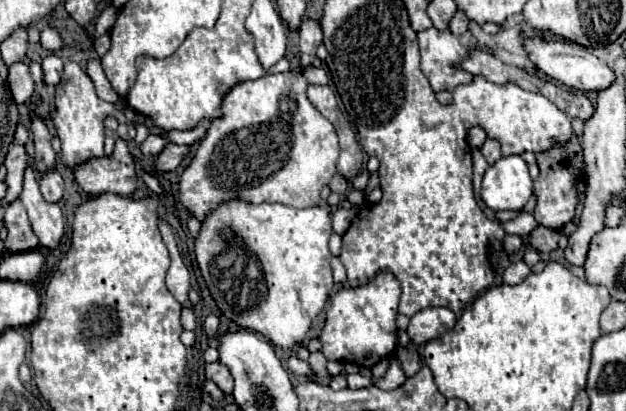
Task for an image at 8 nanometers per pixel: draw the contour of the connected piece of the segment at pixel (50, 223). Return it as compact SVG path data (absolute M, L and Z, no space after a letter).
M28 165L24 173L24 191L20 195L20 201L24 203L30 225L34 233L40 239L40 245L46 249L54 249L60 243L60 237L64 235L64 217L58 207L58 203L48 203L44 201L38 181L36 181L36 171Z

